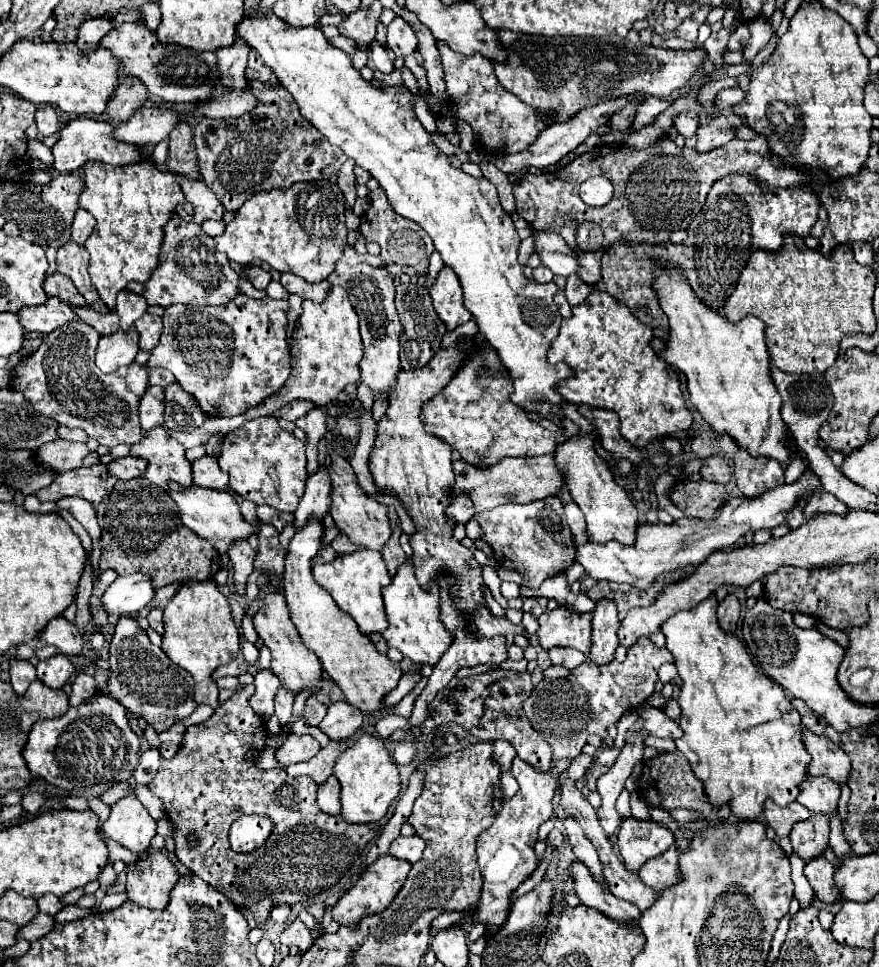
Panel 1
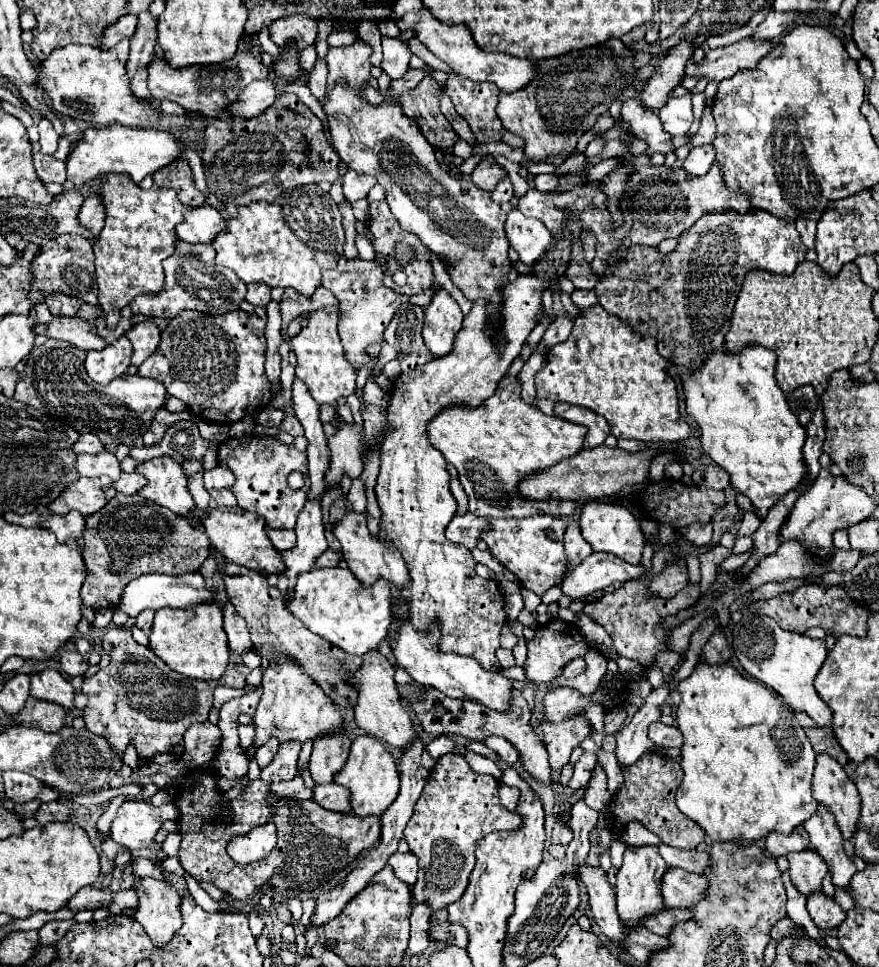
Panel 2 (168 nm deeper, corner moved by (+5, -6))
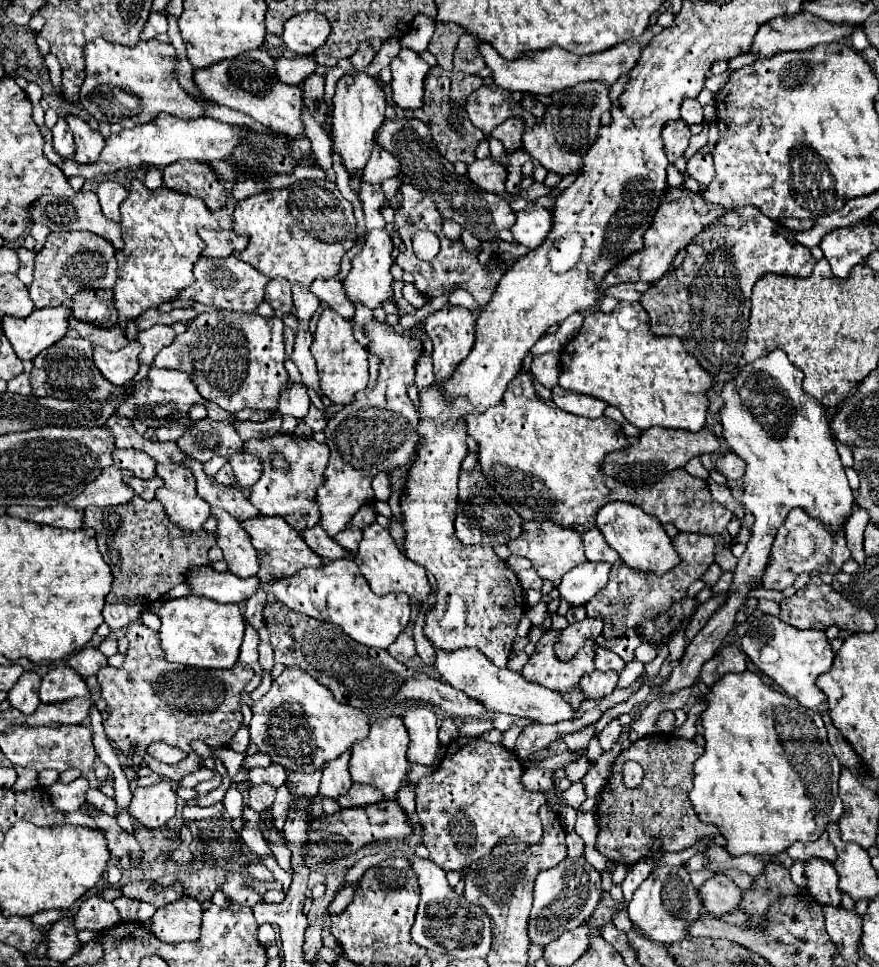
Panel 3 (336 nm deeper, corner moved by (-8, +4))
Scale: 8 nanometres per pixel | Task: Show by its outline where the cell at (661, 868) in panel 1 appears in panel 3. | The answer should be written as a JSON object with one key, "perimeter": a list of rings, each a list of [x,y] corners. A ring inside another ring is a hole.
{"perimeter":[[[720,874],[704,882],[700,890],[700,900],[708,912],[712,912],[714,916],[724,916],[740,910],[742,890],[730,878]]]}

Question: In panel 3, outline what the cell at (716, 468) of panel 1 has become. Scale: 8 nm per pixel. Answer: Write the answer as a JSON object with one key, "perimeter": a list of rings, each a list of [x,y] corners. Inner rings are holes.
{"perimeter":[[[728,452],[728,454],[724,454],[724,456],[718,458],[716,470],[720,474],[724,474],[726,478],[730,478],[730,480],[738,480],[746,472],[746,462],[740,456],[734,456],[734,452]]]}

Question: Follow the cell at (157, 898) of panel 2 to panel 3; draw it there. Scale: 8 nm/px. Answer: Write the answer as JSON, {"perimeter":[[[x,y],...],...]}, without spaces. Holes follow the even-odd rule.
{"perimeter":[[[182,898],[174,904],[162,906],[152,918],[150,932],[162,942],[184,942],[198,940],[202,924],[202,904],[196,898]]]}

